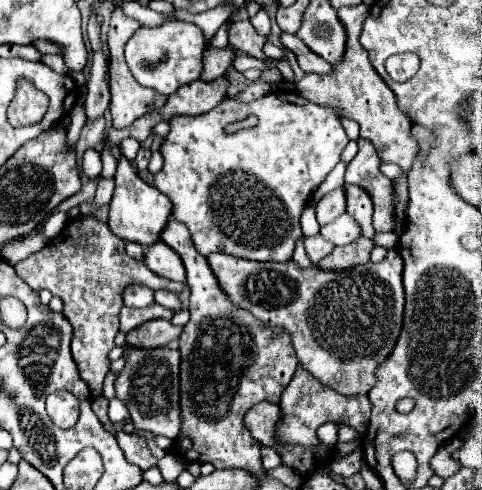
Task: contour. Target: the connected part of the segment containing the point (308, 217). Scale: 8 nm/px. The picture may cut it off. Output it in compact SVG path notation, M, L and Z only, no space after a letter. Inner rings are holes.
M309 204L301 216L301 226L303 226L303 234L309 236L309 234L315 234L319 232L319 222L315 218L315 204Z

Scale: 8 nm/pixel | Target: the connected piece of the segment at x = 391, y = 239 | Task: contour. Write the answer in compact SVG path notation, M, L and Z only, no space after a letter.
M391 232L391 234L375 234L375 244L377 246L383 246L383 248L387 248L387 250L391 250L391 248L395 248L397 246L397 234L395 232Z

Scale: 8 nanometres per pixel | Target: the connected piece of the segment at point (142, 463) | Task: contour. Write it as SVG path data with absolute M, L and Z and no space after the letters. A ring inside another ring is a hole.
M121 430L121 432L115 434L115 438L117 438L117 444L119 444L119 448L123 450L127 462L139 466L143 472L145 472L147 468L151 468L151 466L157 466L157 460L155 460L153 454L149 452L147 442L145 442L143 436L139 436L139 434L135 434L135 432L123 432L123 430Z

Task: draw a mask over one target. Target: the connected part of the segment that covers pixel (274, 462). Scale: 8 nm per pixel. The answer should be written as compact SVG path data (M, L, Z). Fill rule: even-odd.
M263 446L261 448L261 454L263 454L263 468L265 470L273 470L273 468L281 465L281 457L273 448Z

